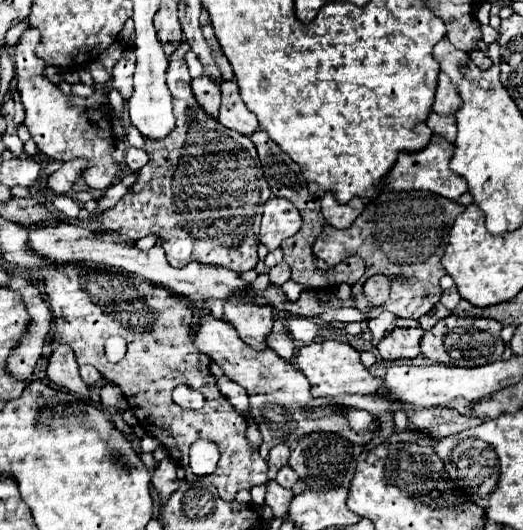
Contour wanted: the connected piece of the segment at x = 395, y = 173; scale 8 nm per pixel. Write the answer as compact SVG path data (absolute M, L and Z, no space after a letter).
M433 135L429 145L419 153L401 153L397 163L387 175L387 187L385 191L431 191L435 195L447 197L447 199L459 199L463 193L467 193L467 183L453 175L449 169L449 159L453 157L453 143L445 141L441 135Z

